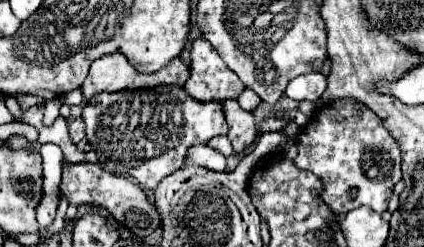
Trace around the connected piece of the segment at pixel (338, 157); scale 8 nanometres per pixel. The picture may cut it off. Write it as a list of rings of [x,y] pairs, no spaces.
[[[352,99],[324,105],[322,111],[312,117],[310,125],[300,131],[296,165],[322,179],[324,189],[320,197],[338,215],[360,205],[368,205],[376,213],[384,213],[392,197],[392,187],[402,179],[396,139],[374,111],[360,111]]]

